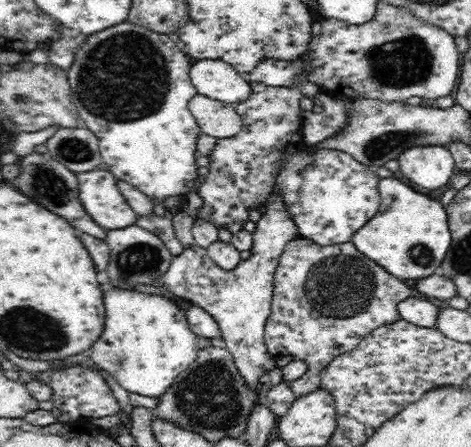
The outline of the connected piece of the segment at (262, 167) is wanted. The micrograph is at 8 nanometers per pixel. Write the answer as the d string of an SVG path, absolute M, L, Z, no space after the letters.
M251 82L251 95L247 100L241 101L240 103L235 103L234 107L235 110L239 113L239 116L242 118L242 129L241 132L238 132L235 136L231 138L224 138L224 139L217 139L215 148L213 148L212 152L208 155L210 164L209 164L209 171L198 183L198 190L197 194L201 197L203 203L201 208L199 209L198 213L193 216L193 220L196 221L198 219L210 222L215 226L217 231L220 229L227 229L231 234L238 233L240 230L244 229L244 224L249 221L249 212L251 210L255 210L260 203L266 202L268 196L273 191L273 180L275 180L275 176L277 176L277 170L279 170L278 161L282 155L286 153L295 153L301 148L307 146L306 142L304 141L302 135L302 109L299 107L299 102L301 102L302 97L304 95L300 92L298 88L275 88L261 82Z

